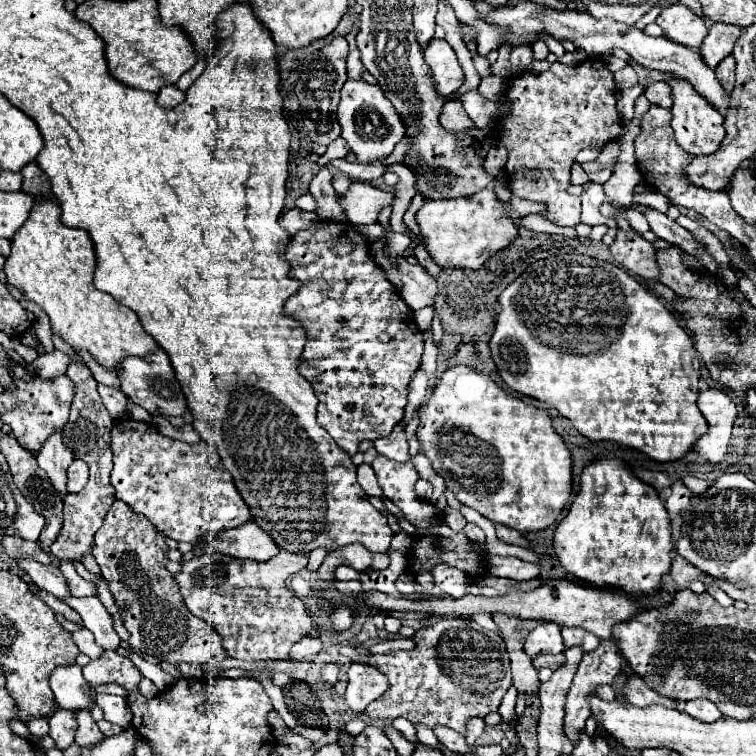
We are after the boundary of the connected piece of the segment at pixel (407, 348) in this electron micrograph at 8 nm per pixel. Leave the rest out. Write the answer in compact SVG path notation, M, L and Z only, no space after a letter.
M321 220L321 222L317 222L315 226L311 226L307 230L299 230L293 236L291 244L287 246L287 262L291 264L293 276L303 282L301 290L297 294L293 294L285 304L287 314L293 316L295 320L299 320L307 330L307 344L305 344L305 350L301 354L299 372L301 372L301 376L305 376L309 380L309 384L315 390L315 396L319 398L317 422L331 434L331 438L337 442L337 446L341 450L345 450L349 456L353 456L357 452L357 446L359 446L361 440L365 440L365 438L369 438L369 440L383 438L383 436L391 434L393 426L403 420L403 412L405 412L405 404L407 404L407 386L409 386L413 374L417 372L419 362L421 362L421 354L423 354L423 336L421 336L419 328L415 326L415 322L411 318L413 310L403 302L397 288L389 282L389 278L381 270L381 266L377 266L373 262L373 258L369 254L369 240L365 236L361 236L357 230L353 230L353 226L349 222L325 222L325 220Z

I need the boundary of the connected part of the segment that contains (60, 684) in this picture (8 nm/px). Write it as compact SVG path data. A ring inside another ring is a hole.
M59 666L51 674L51 690L55 694L55 702L65 710L89 710L93 704L91 688L83 678L81 666Z

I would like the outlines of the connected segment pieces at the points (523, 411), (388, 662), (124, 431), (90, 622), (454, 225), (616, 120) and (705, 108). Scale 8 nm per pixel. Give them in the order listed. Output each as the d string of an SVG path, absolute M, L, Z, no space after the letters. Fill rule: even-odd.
M455 366L455 368L449 368L447 372L443 372L443 376L439 378L439 384L437 388L433 390L433 394L427 398L427 404L421 408L421 424L417 428L417 438L421 442L421 452L433 462L433 468L439 476L443 476L447 488L457 496L457 500L473 510L477 510L479 514L483 514L485 518L489 518L491 522L495 524L503 524L503 526L509 526L513 530L519 530L519 532L537 532L537 530L543 530L543 528L549 528L561 514L561 510L569 504L569 498L571 498L571 492L573 492L573 462L571 462L571 452L567 450L563 438L559 434L555 434L553 426L551 426L551 418L547 414L547 410L541 410L541 408L535 408L535 406L529 406L525 404L523 400L507 394L503 388L499 388L487 374L483 372L477 372L473 368L467 368L467 366Z
M443 618L433 626L417 630L413 634L413 640L415 648L411 652L387 652L369 658L369 666L387 676L389 688L381 698L367 706L367 718L395 720L403 716L413 724L423 724L427 728L447 726L459 734L465 734L465 724L469 718L485 718L487 714L499 710L501 700L511 686L511 668L507 650L497 632L485 630L469 618Z
M115 420L111 428L115 498L143 514L153 526L173 540L199 542L207 532L243 526L251 520L249 508L239 496L231 474L223 468L217 450L207 442L187 444L159 434L151 424Z
M68 597L64 602L81 614L85 628L93 632L95 642L103 650L117 650L119 648L121 640L119 640L119 636L117 636L117 632L113 628L111 614L107 612L107 608L101 604L98 597Z
M491 186L465 198L427 200L417 212L417 222L431 258L439 266L453 268L479 270L491 256L507 248L519 234L519 226L515 226L515 222L509 218L505 204L497 198Z
M587 58L579 66L565 66L561 62L555 62L547 72L525 72L523 76L513 78L507 88L507 100L511 104L511 114L507 118L501 118L497 140L509 150L509 160L505 166L509 190L513 192L513 196L545 202L545 216L557 226L577 226L581 214L581 200L565 192L569 188L569 168L575 154L585 148L603 150L605 144L617 140L623 134L621 118L615 106L617 88L613 82L613 72L599 58Z
M667 76L665 80L671 88L673 88L673 120L671 120L671 126L675 130L675 140L677 144L693 154L693 156L709 156L713 154L719 144L723 142L725 138L725 128L723 128L723 118L721 114L699 94L695 94L695 88L687 82L687 80L681 80L681 78L675 78L675 76Z

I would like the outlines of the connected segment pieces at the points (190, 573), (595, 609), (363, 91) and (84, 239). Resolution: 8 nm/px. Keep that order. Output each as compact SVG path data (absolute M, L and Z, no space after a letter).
M285 550L267 562L237 560L217 552L185 562L175 580L191 614L207 620L219 632L229 658L247 662L277 660L285 658L291 646L307 636L315 624L303 600L287 588L287 578L305 566L307 554L291 554Z
M553 580L545 582L541 588L533 592L509 592L507 596L501 598L485 598L485 596L463 596L461 600L453 598L439 598L439 600L425 600L425 602L411 602L405 598L391 598L385 594L363 594L367 598L367 606L381 608L387 612L407 612L407 610L421 610L421 612L431 612L439 616L471 616L475 612L505 612L509 616L517 618L533 618L533 620L549 620L559 626L581 626L595 634L597 638L611 638L611 628L619 622L625 622L627 618L635 616L639 608L623 594L611 592L611 590L597 590L591 586L581 586L573 584L567 580Z
M349 78L343 88L339 90L341 102L337 120L343 128L343 140L349 144L351 152L355 152L359 162L373 162L389 156L395 148L395 144L403 138L405 128L401 124L399 114L391 106L391 102L385 98L383 90L377 84L367 84L365 80L353 80Z
M35 200L25 226L11 238L11 254L3 266L7 282L49 314L55 334L73 348L89 350L107 370L117 370L117 360L127 356L145 358L157 348L157 342L143 330L137 314L95 288L93 242L85 230L63 226L59 214L61 208L57 200Z

